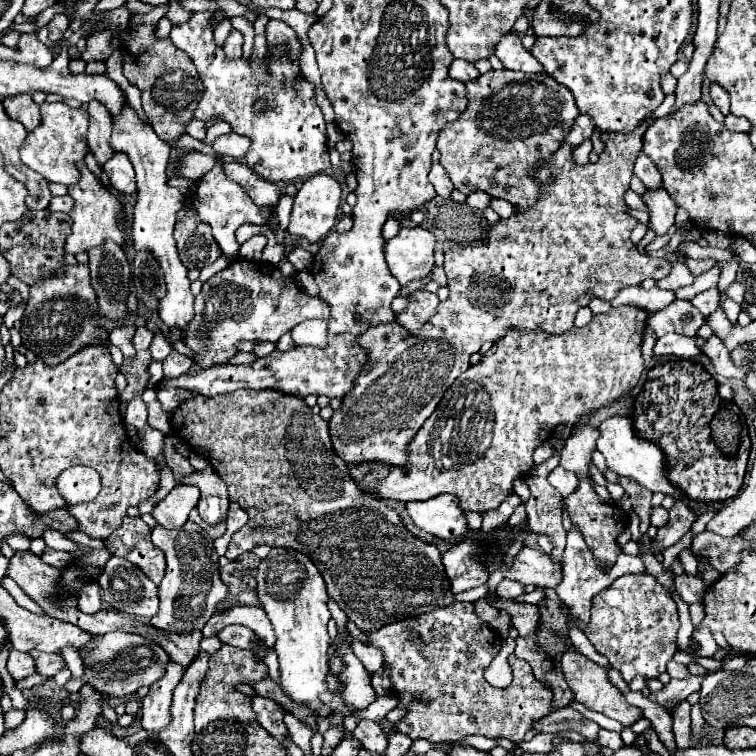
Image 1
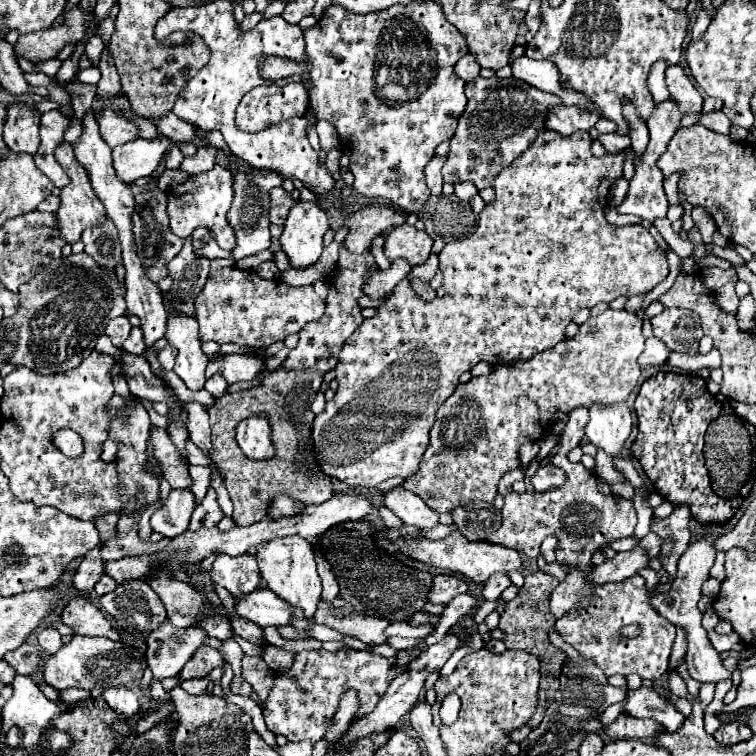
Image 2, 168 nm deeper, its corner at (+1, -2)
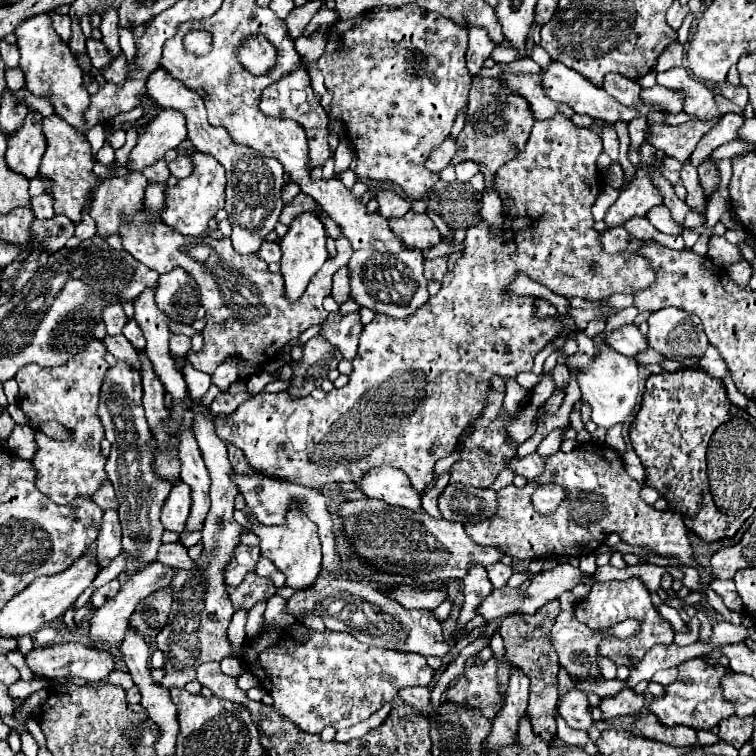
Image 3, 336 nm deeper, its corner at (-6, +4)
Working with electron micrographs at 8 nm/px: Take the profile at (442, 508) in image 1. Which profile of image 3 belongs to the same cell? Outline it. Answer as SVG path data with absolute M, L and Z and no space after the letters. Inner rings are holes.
M380 466L368 470L368 474L364 474L356 482L356 486L368 498L378 498L392 506L402 506L414 512L422 510L420 496L416 494L416 490L412 490L408 476L392 466Z

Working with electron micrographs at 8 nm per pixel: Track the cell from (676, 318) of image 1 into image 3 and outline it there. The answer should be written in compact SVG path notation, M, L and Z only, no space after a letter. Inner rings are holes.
M664 308L648 316L648 344L668 360L702 358L708 340L694 314L682 314L676 308Z

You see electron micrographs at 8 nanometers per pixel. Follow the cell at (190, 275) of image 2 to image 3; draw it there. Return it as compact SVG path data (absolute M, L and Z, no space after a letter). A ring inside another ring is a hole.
M184 270L162 274L156 288L156 306L180 324L192 324L204 316L200 292Z

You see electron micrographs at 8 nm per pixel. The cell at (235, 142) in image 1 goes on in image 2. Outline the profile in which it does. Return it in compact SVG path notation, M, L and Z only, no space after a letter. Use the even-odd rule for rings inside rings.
M201 146L193 156L187 156L181 162L181 168L187 174L201 174L201 172L211 170L215 166L217 154L219 154L219 150L215 146Z

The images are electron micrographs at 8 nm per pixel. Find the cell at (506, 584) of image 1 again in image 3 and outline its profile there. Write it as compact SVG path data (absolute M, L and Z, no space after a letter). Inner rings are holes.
M496 562L496 564L488 566L486 572L488 572L488 578L490 578L490 582L494 584L494 588L502 588L502 586L506 586L508 578L512 576L512 568L506 566L506 564L502 564L502 562Z

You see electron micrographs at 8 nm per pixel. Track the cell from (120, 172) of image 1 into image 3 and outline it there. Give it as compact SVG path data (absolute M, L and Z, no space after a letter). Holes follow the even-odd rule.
M162 108L130 152L128 168L142 170L156 162L156 158L162 158L168 150L176 148L182 140L186 140L186 116L180 110Z

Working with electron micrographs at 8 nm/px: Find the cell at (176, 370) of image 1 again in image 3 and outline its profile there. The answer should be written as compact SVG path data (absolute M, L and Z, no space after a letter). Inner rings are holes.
M172 334L172 338L170 338L170 350L172 350L172 354L176 354L176 356L180 356L180 358L186 358L186 354L188 354L188 350L190 350L190 338L188 336L176 336L176 334Z

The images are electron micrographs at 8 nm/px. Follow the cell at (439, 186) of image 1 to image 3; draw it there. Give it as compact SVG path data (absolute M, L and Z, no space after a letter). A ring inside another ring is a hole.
M448 136L440 146L436 146L436 148L430 152L430 156L428 156L428 160L426 160L428 170L430 170L430 172L440 172L444 166L450 164L454 152L456 152L456 142L454 142L452 136Z

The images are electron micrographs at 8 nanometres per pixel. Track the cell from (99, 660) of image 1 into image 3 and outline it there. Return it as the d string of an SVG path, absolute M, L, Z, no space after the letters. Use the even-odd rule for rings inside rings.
M54 644L32 648L26 664L34 674L48 678L80 676L84 680L102 680L114 670L114 660L104 650L90 650L84 644Z

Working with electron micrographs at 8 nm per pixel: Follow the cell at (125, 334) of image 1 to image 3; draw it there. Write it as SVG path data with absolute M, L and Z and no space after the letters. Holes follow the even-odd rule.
M110 304L102 310L102 318L104 318L104 324L106 324L106 332L108 334L120 334L122 326L128 322L124 310L122 310L122 304Z

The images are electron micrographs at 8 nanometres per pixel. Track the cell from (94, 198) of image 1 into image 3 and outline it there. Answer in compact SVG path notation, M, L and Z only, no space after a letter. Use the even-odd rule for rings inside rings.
M52 114L42 120L42 134L46 136L46 152L44 160L40 164L38 176L52 180L50 194L54 198L54 212L68 216L74 224L80 222L80 212L86 206L86 200L90 196L90 188L96 184L96 176L92 172L94 158L90 154L90 144L84 134L68 126L60 116Z

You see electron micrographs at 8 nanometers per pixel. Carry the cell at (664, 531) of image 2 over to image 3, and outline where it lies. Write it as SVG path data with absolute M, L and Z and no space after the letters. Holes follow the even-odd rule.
M588 442L588 444L580 444L578 448L574 448L572 452L564 454L564 452L556 452L552 456L544 458L546 462L546 470L544 474L540 474L536 480L528 482L524 488L516 488L514 484L500 488L496 492L496 512L492 514L492 518L478 522L478 524L466 524L466 534L480 546L494 546L500 552L518 558L518 560L536 560L542 556L584 556L588 552L598 550L598 546L604 542L612 532L616 532L625 543L633 546L649 547L654 552L658 552L660 556L668 556L668 558L678 558L682 564L694 566L700 570L700 566L694 562L692 558L692 546L688 542L688 532L684 526L684 520L680 518L680 514L676 512L658 512L652 506L648 506L644 500L640 500L640 486L634 478L628 476L622 456L618 452L614 452L608 444L600 444L600 442ZM540 482L556 482L564 488L568 488L568 498L560 504L560 510L556 510L556 514L548 516L548 518L540 518L536 514L536 510L532 510L532 490L540 484Z

